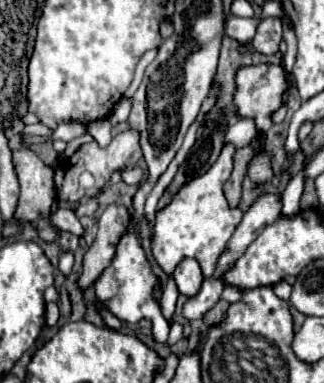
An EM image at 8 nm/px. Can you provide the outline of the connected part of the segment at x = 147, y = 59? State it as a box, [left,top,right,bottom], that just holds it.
[124,48,158,97]

